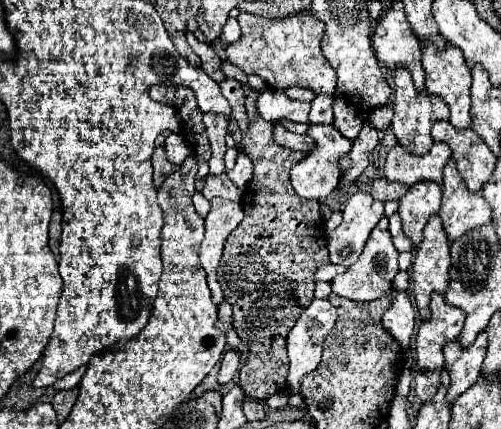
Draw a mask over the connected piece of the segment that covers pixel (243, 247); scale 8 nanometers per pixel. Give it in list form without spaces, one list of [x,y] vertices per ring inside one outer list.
[[[247,83],[241,85],[245,91],[245,105],[247,105],[247,115],[251,121],[251,127],[243,133],[241,139],[241,151],[245,151],[255,165],[255,173],[251,183],[245,187],[243,193],[243,211],[245,219],[237,225],[237,229],[227,237],[223,257],[219,261],[217,269],[217,279],[223,287],[223,299],[233,307],[233,327],[237,335],[241,337],[243,343],[249,347],[249,357],[245,361],[245,367],[239,371],[239,381],[241,387],[247,395],[265,401],[273,393],[285,393],[289,391],[287,387],[287,373],[289,373],[289,359],[287,359],[287,333],[291,327],[297,323],[301,313],[309,307],[313,301],[313,285],[315,285],[315,271],[329,263],[327,255],[327,243],[325,243],[325,231],[323,231],[323,219],[319,213],[319,203],[317,201],[307,201],[301,199],[289,179],[289,171],[295,163],[303,159],[299,151],[285,151],[285,147],[277,147],[273,143],[273,125],[265,123],[257,115],[255,101],[259,97],[259,91],[253,91],[247,87]]]

